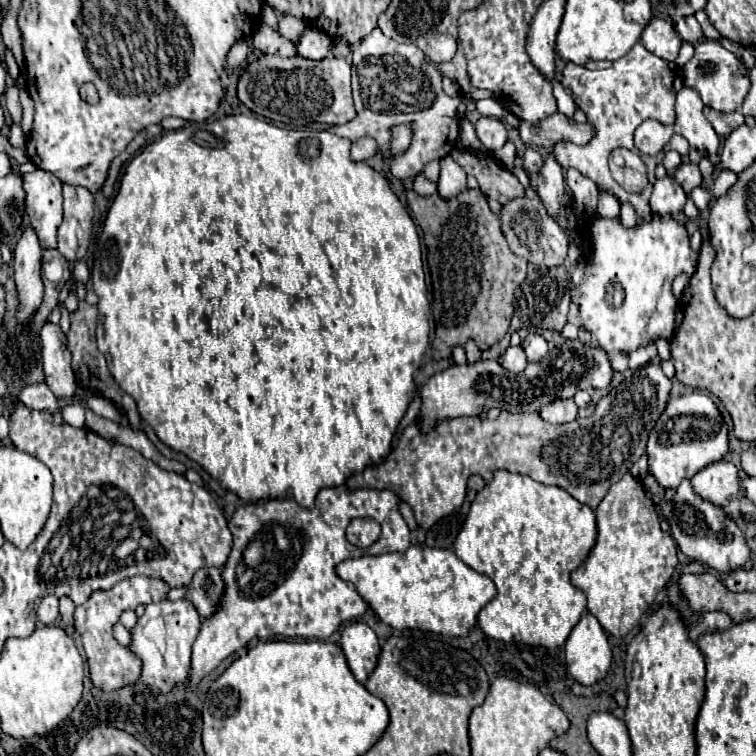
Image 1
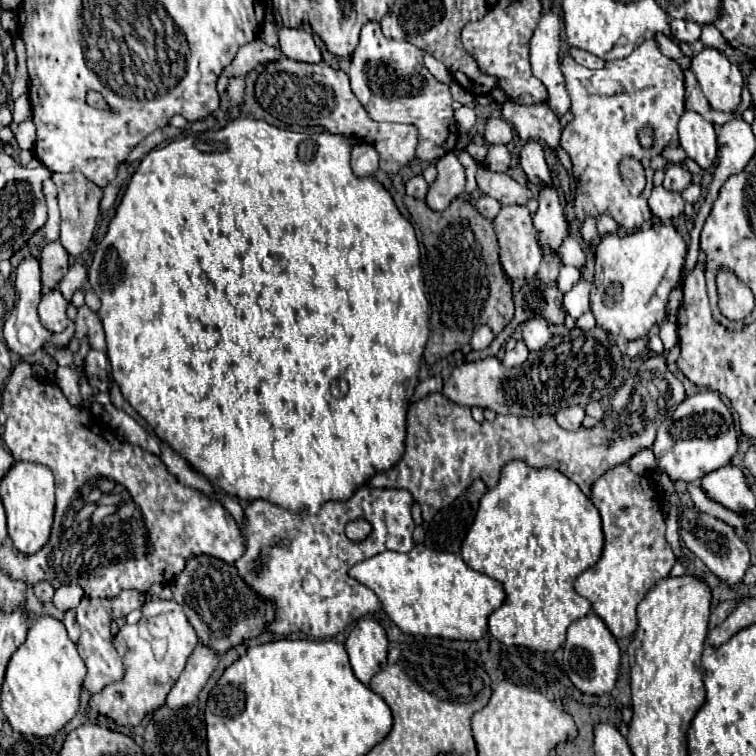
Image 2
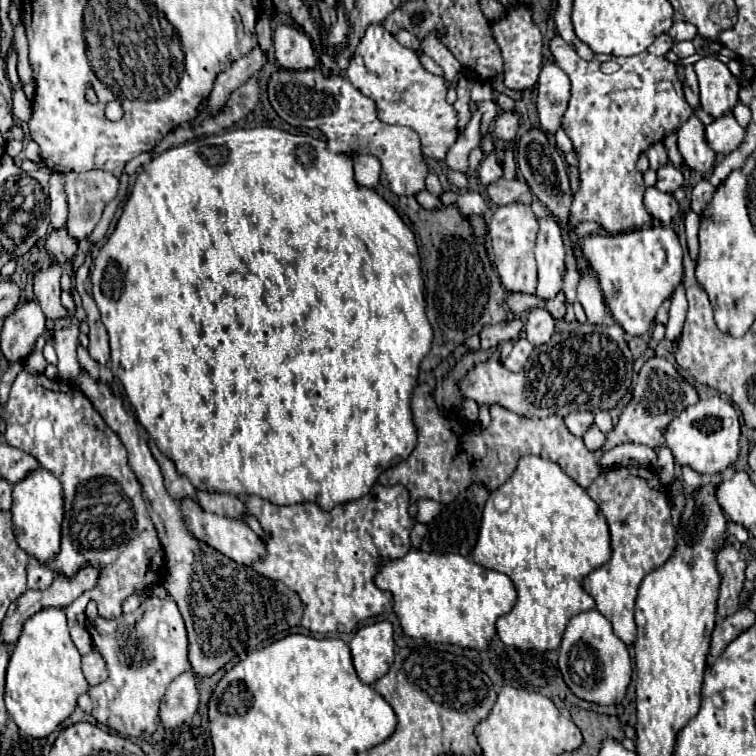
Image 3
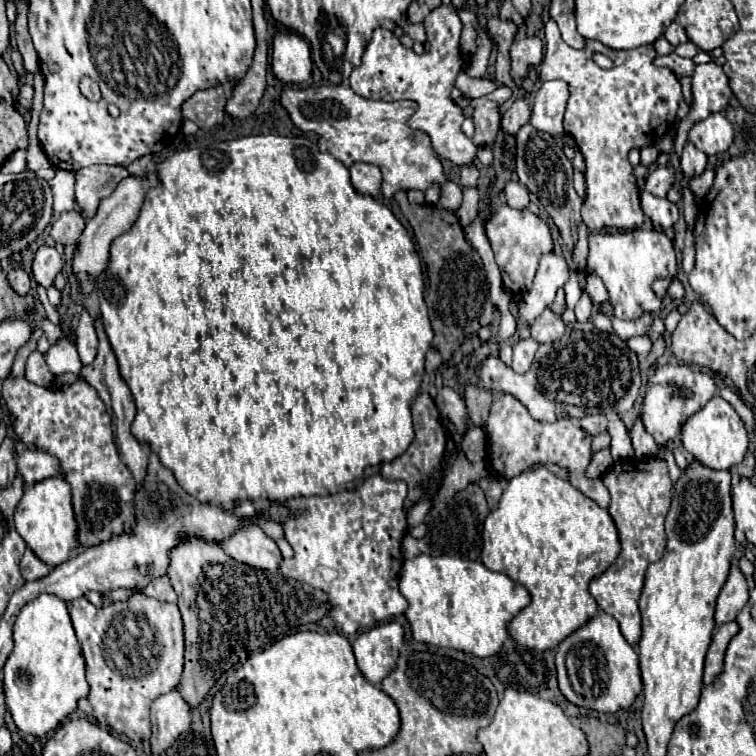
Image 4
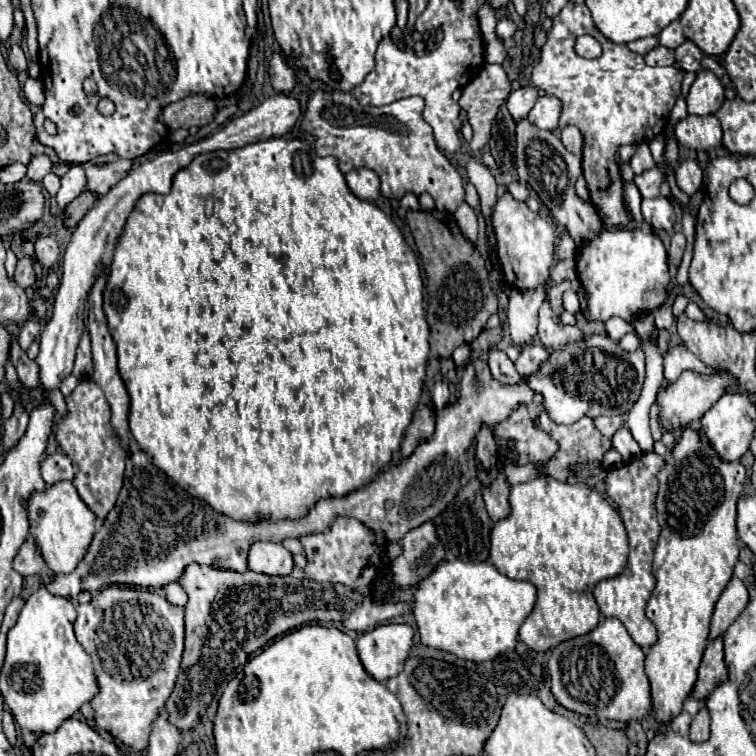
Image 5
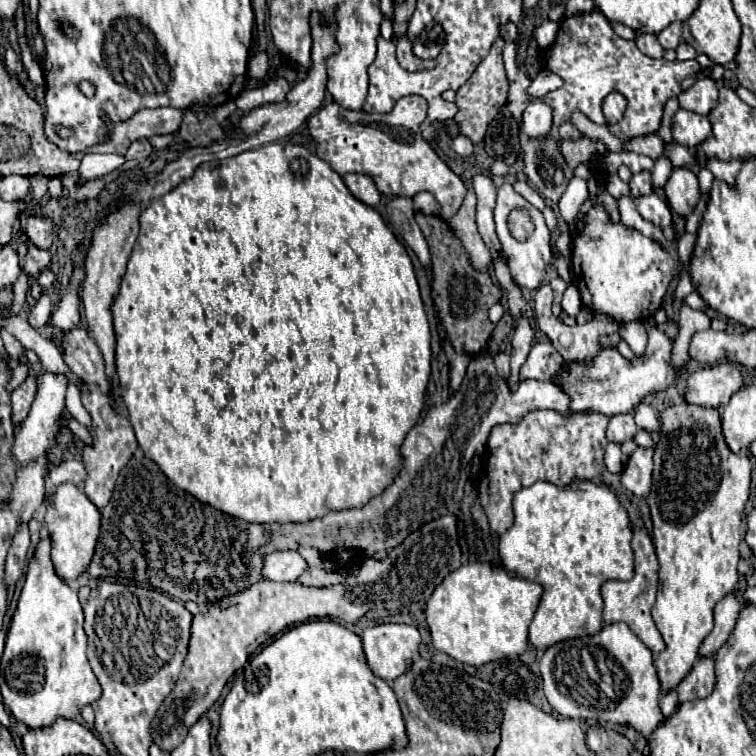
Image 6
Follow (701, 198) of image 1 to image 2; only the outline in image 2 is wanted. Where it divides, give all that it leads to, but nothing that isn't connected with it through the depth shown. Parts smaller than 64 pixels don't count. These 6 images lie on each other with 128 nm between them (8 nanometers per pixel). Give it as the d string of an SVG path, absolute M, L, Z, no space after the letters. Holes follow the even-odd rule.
M690 184L684 192L682 192L682 198L690 204L698 204L700 198L702 198L702 188L698 184Z

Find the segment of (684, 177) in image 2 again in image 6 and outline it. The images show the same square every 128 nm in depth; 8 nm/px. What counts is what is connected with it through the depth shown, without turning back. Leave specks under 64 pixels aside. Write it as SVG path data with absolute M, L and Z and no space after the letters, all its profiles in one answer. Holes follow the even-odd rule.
M648 170L640 172L640 174L634 174L632 180L630 180L630 190L632 194L636 196L648 196L654 192L654 186L652 186L652 174Z

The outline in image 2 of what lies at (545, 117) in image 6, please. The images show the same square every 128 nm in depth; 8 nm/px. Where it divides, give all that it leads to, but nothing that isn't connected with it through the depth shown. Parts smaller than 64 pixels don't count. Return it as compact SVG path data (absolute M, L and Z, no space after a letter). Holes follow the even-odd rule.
M554 12L542 14L538 28L530 40L530 64L534 76L548 90L548 104L558 114L564 116L570 110L570 96L564 86L564 76L560 72L560 16Z

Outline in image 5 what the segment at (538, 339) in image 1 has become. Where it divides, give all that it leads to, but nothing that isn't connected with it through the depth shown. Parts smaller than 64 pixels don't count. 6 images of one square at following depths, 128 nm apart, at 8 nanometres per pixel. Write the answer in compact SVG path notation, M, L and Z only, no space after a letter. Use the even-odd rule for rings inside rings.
M544 302L540 308L540 324L538 324L538 338L546 348L562 348L572 340L582 340L584 334L576 326L564 326L560 318L552 312L550 304Z

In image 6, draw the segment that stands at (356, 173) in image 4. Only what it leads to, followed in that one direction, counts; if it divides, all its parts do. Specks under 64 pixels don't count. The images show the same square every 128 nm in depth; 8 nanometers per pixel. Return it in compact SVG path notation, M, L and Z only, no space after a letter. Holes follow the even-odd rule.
M346 174L344 182L348 186L348 190L364 204L368 206L378 206L380 202L380 192L374 184L374 180L366 174Z

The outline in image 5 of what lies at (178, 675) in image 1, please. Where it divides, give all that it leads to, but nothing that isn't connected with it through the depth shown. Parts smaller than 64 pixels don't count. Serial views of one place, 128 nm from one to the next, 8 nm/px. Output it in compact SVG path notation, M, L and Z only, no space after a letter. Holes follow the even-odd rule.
M108 586L100 590L96 598L88 604L74 602L74 608L78 612L74 632L86 654L92 658L98 682L98 694L90 700L90 706L94 708L96 726L134 750L146 750L152 716L156 716L156 708L162 708L166 704L168 696L174 690L176 676L180 672L184 650L184 608L170 604L162 594L120 586ZM112 644L134 644L138 652L126 652L126 656L122 652L116 654L108 648Z

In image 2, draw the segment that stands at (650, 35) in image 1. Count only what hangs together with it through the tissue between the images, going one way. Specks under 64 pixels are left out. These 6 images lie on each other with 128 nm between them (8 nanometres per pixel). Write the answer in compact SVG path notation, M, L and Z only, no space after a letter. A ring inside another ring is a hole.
M658 32L658 34L654 36L654 40L656 40L656 44L658 44L658 48L660 48L660 52L662 52L664 56L668 56L668 58L672 58L672 60L682 58L682 50L680 50L680 46L678 46L670 36Z

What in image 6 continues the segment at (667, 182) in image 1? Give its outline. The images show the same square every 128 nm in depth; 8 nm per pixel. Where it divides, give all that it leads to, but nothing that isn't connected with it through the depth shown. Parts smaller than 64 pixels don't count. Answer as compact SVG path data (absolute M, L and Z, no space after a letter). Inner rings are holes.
M656 194L640 196L640 198L636 198L636 208L642 214L642 218L652 222L654 226L658 226L658 228L672 226L670 206L660 196L656 196Z

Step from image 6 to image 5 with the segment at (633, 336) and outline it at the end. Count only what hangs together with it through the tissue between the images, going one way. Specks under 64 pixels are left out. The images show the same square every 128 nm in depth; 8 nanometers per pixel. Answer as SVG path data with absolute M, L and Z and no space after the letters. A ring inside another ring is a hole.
M610 318L610 320L606 320L606 332L612 340L620 340L626 332L634 332L634 330L628 322L624 322L620 318Z

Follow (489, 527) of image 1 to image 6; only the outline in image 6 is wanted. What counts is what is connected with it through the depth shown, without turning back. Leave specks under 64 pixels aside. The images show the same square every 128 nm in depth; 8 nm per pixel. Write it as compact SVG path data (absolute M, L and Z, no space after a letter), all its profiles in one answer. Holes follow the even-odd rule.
M578 480L564 488L552 482L536 482L528 488L520 488L514 494L514 514L514 526L498 538L498 554L502 566L508 572L538 582L544 588L540 606L530 624L530 644L536 650L546 650L548 646L568 638L596 634L602 628L600 586L606 580L630 580L634 572L634 556L630 548L632 530L628 512L620 506L618 498L606 486Z

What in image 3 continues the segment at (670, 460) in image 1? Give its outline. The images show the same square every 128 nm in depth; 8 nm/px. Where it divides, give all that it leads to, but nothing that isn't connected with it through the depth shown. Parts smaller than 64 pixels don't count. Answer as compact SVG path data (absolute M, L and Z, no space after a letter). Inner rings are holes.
M720 396L700 398L696 404L688 406L684 412L680 412L666 428L664 432L664 446L672 452L674 462L678 466L690 466L698 474L718 474L738 458L738 440L740 440L740 422L736 416L736 410L732 404ZM704 420L710 420L706 430L700 430L700 424Z

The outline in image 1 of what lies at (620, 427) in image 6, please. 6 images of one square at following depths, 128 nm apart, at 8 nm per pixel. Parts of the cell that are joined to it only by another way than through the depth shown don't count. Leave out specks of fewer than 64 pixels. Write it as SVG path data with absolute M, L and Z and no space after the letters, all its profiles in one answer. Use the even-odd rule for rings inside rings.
M552 400L544 406L538 408L538 414L542 420L552 422L552 424L560 424L560 422L568 422L574 420L578 416L578 406L572 400Z

